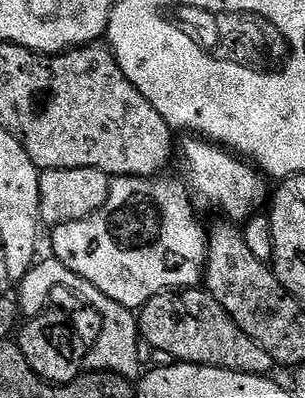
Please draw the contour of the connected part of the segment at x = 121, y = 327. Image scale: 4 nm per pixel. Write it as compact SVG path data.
M48 256L47 259L36 261L31 271L23 277L17 284L19 309L24 319L30 320L42 314L45 309L47 297L51 294L51 282L56 282L59 286L64 286L67 290L72 290L81 301L87 306L92 306L99 313L99 318L103 321L103 327L99 330L99 339L95 342L95 347L88 349L85 354L85 366L88 371L97 374L116 374L128 380L135 380L140 377L139 370L139 346L141 347L141 335L139 333L139 320L132 311L125 309L121 304L109 300L93 284L89 284L81 276L74 274L65 264L61 264L59 259Z

